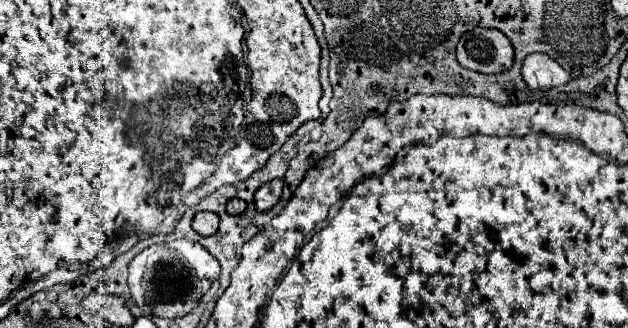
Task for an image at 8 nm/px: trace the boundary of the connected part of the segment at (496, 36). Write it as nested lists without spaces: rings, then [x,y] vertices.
[[[478,26],[460,38],[456,58],[464,68],[482,74],[500,74],[512,68],[514,48],[510,38],[500,30]]]

